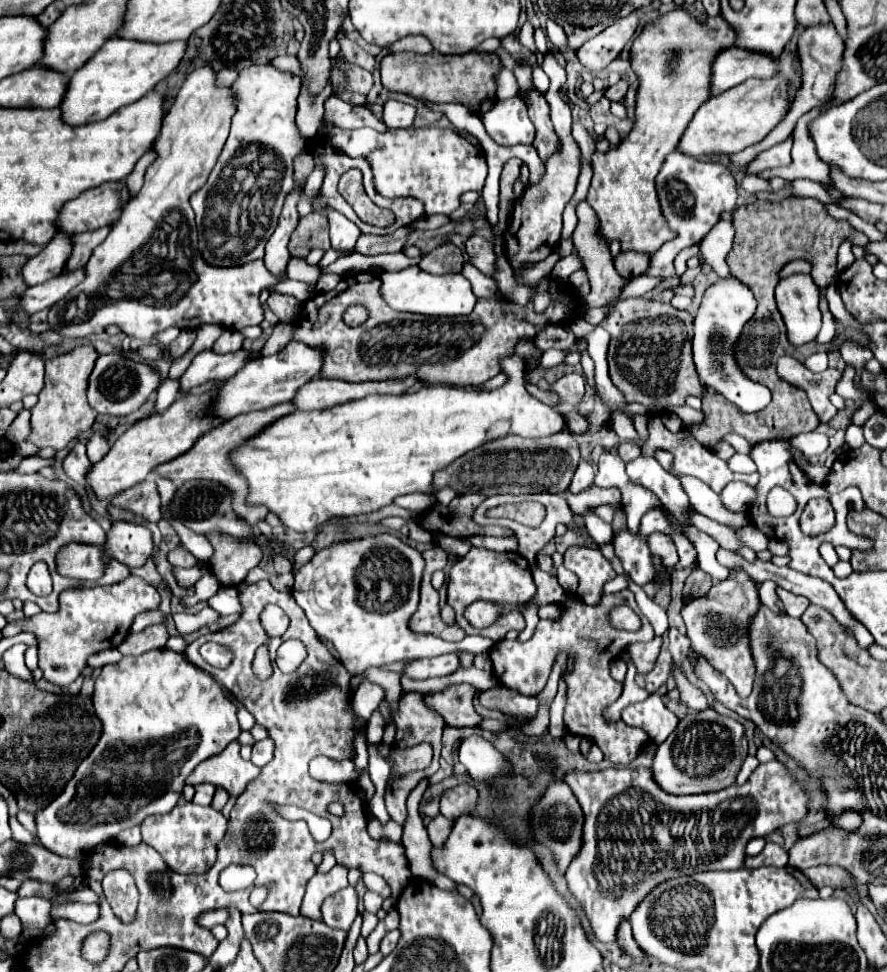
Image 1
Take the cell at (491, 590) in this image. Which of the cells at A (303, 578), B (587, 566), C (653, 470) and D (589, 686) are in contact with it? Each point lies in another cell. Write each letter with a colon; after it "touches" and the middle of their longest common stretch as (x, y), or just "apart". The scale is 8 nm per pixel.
A: touches (490, 639)
B: apart
C: apart
D: touches (535, 592)

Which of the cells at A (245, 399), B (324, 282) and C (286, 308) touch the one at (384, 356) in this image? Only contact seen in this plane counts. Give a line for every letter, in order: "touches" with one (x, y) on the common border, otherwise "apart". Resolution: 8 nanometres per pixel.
A: touches (313, 347)
B: touches (332, 289)
C: touches (299, 312)

